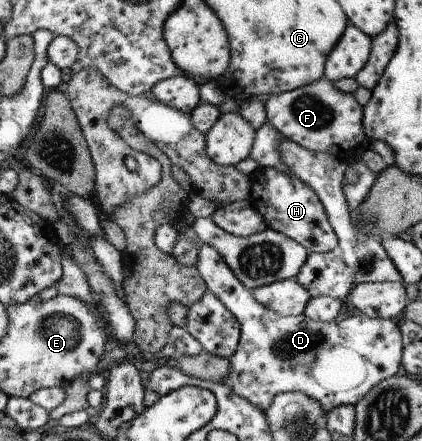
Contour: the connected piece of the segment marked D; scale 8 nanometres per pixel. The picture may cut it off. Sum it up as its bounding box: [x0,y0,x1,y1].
[196,245,405,413]

